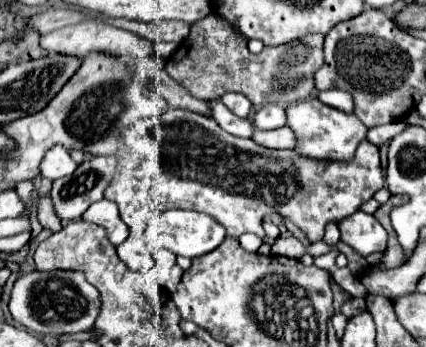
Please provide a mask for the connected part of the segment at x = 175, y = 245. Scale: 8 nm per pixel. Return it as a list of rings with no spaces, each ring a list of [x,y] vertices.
[[[164,211],[160,215],[160,223],[160,245],[170,249],[174,255],[184,255],[190,259],[210,253],[226,237],[224,227],[210,219],[210,215],[198,211]]]

